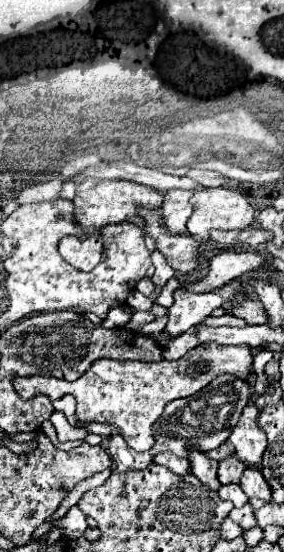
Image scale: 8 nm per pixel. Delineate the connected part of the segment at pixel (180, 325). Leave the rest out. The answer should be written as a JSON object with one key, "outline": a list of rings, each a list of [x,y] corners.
{"outline":[[[238,280],[222,286],[220,290],[206,292],[206,294],[196,294],[196,292],[178,288],[174,292],[174,304],[168,310],[168,324],[166,324],[164,332],[170,338],[184,334],[188,328],[192,328],[198,322],[202,322],[204,318],[208,318],[214,308],[218,308],[224,302],[228,302],[230,298],[234,298],[236,292],[240,292]]]}

